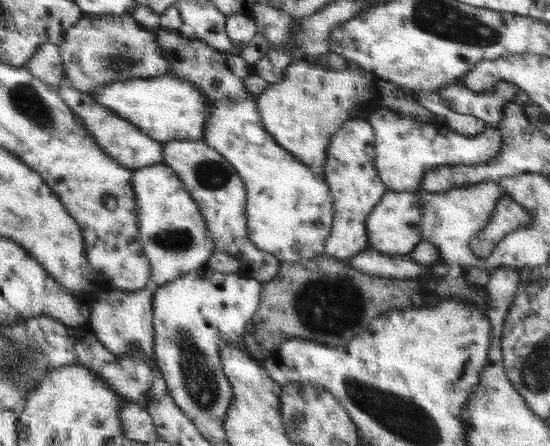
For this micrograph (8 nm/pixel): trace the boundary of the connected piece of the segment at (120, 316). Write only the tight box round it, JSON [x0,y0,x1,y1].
[87,286,153,362]

